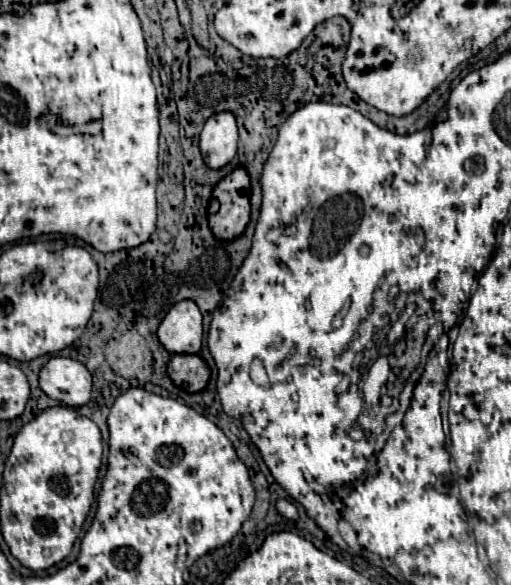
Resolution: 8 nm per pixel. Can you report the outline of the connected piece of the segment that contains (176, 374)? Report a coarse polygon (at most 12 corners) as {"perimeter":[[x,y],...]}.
{"perimeter":[[174,354],[168,376],[178,388],[200,392],[210,370],[196,354]]}

